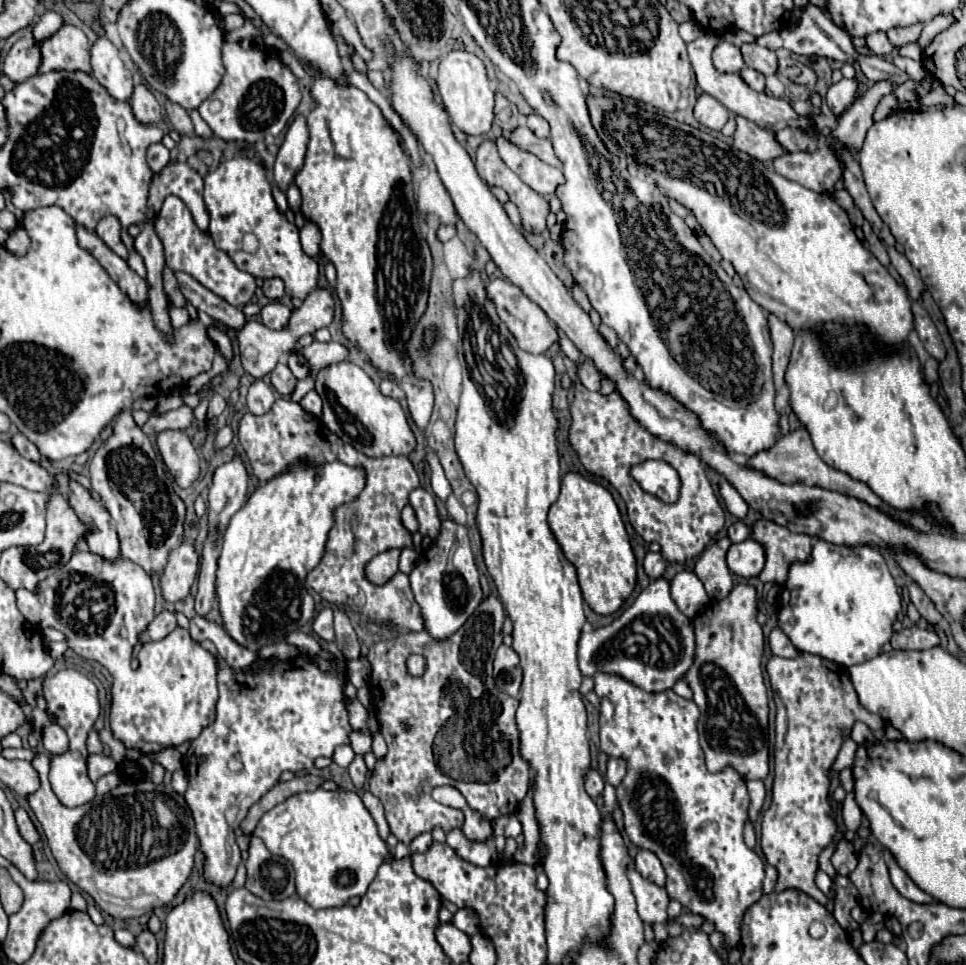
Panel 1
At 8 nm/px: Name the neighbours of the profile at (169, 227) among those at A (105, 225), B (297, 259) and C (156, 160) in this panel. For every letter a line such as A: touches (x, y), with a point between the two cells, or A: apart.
A: apart
B: touches (229, 256)
C: apart

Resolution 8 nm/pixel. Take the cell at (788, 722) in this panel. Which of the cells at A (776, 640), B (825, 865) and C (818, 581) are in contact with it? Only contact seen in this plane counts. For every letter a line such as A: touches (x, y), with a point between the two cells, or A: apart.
A: touches (786, 657)
B: touches (825, 848)
C: touches (824, 658)

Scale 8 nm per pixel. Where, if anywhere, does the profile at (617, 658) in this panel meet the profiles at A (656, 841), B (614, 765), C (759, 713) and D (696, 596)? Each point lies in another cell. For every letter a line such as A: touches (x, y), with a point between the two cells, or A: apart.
A: touches (631, 682)
B: apart
C: touches (694, 649)
D: touches (675, 603)

